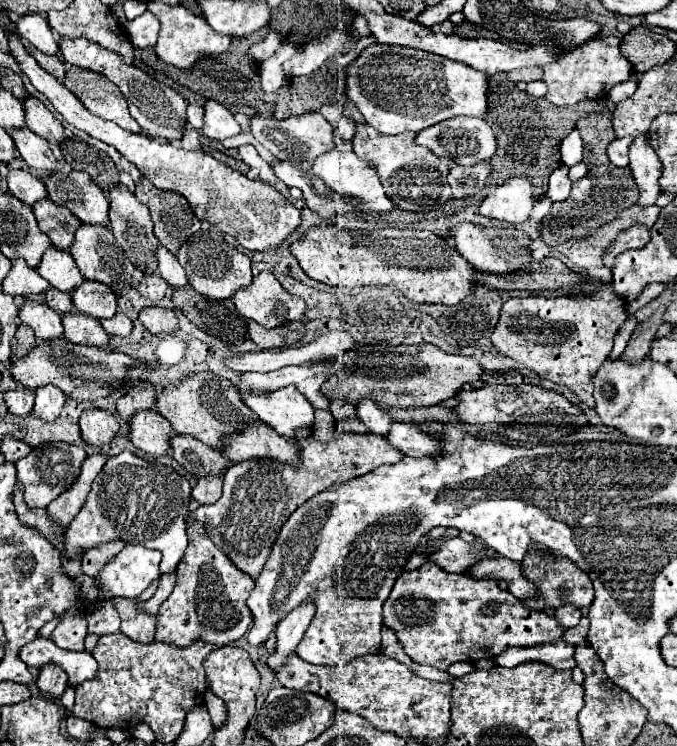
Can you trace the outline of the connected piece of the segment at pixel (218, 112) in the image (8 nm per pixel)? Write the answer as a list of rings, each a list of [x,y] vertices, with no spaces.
[[[208,100],[204,106],[206,114],[204,114],[204,134],[208,138],[216,138],[216,140],[226,140],[230,136],[240,134],[240,124],[236,122],[234,114],[224,108],[222,104]]]

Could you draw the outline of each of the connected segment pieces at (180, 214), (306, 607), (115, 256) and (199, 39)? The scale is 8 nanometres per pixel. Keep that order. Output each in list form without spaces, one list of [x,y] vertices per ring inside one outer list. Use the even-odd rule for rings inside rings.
[[[140,180],[136,184],[136,198],[150,208],[154,222],[154,236],[160,244],[176,254],[176,250],[196,232],[200,232],[200,220],[190,210],[184,196],[158,190],[152,182]]]
[[[306,602],[302,606],[298,606],[296,610],[292,610],[276,628],[276,650],[272,652],[272,656],[268,658],[268,666],[276,672],[280,670],[280,666],[284,666],[284,662],[288,662],[288,658],[292,654],[296,654],[296,646],[300,644],[310,620],[314,616],[314,604]]]
[[[90,224],[80,226],[78,232],[76,232],[76,240],[74,240],[72,248],[70,248],[70,254],[74,256],[82,276],[86,280],[102,282],[102,284],[110,286],[116,296],[124,296],[132,288],[134,266],[126,258],[124,250],[116,242],[116,238],[114,238],[114,234],[112,234],[112,230],[108,226],[90,226]]]
[[[148,2],[148,10],[160,20],[160,34],[154,44],[154,50],[160,60],[166,64],[172,64],[176,68],[192,68],[200,58],[204,56],[216,56],[228,50],[230,36],[222,36],[216,30],[208,26],[208,22],[192,12],[188,12],[184,6],[168,6],[162,2]]]

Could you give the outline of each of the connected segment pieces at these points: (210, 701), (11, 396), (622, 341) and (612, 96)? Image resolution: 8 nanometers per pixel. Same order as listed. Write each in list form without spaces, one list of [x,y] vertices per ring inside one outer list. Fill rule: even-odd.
[[[208,690],[208,692],[204,694],[204,704],[206,704],[206,710],[208,710],[210,718],[212,718],[214,728],[224,726],[224,722],[228,720],[228,710],[226,710],[224,702],[222,702],[216,694],[212,694],[212,692]]]
[[[28,388],[12,390],[12,392],[6,392],[6,394],[4,394],[4,400],[6,400],[6,406],[8,406],[8,412],[10,412],[10,414],[24,416],[24,414],[30,414],[30,412],[32,412],[34,392],[28,390]]]
[[[628,316],[628,320],[618,328],[618,332],[616,332],[616,336],[614,336],[614,348],[612,348],[610,354],[616,354],[616,358],[620,358],[620,354],[624,352],[628,340],[630,340],[632,330],[636,328],[636,324],[638,324],[636,318],[634,318],[634,316]]]
[[[630,76],[626,82],[616,84],[616,86],[608,92],[608,100],[614,102],[614,104],[618,104],[618,102],[630,98],[630,96],[634,94],[634,90],[636,90],[636,84],[638,84],[638,80],[636,80],[634,76]]]

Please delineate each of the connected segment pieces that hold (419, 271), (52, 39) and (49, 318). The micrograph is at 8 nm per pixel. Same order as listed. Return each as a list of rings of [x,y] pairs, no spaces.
[[[334,224],[310,228],[304,238],[290,246],[302,270],[328,286],[394,286],[406,298],[418,304],[444,304],[454,306],[472,296],[476,284],[476,270],[460,260],[454,246],[426,230],[362,230],[348,232]]]
[[[28,14],[16,22],[16,28],[20,30],[20,36],[26,38],[34,48],[40,52],[60,58],[60,44],[58,38],[54,36],[52,28],[40,14]]]
[[[26,300],[18,318],[28,324],[36,338],[42,342],[52,342],[56,338],[62,338],[64,328],[62,328],[62,318],[60,314],[56,314],[50,306],[46,304],[38,304],[34,300]]]

